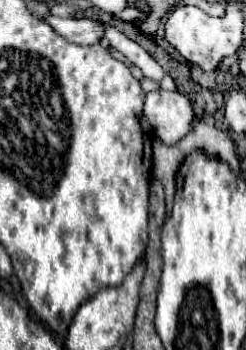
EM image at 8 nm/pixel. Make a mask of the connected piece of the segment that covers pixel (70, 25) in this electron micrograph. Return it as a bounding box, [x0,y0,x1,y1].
[46,17,104,45]

